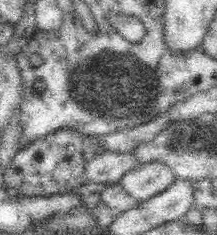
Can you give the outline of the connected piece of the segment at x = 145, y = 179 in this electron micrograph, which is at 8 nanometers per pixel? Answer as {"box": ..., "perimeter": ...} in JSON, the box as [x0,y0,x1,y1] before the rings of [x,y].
{"box":[120,164,174,202],"perimeter":[[[143,164],[129,170],[120,182],[135,201],[143,202],[166,190],[174,180],[163,164]]]}

